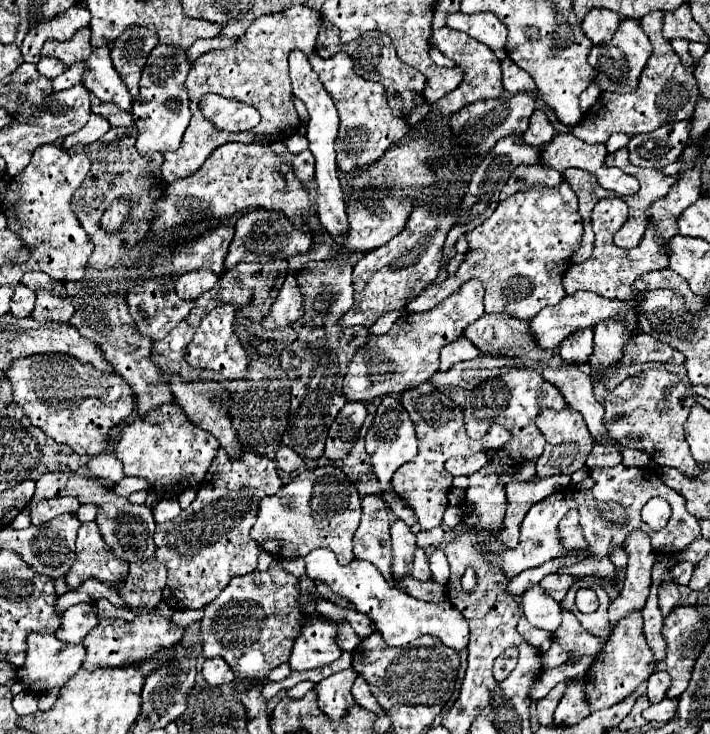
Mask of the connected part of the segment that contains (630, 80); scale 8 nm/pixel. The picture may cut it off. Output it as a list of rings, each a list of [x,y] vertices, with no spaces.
[[[621,19],[615,35],[611,37],[611,41],[607,43],[599,43],[593,45],[591,53],[589,53],[589,63],[591,67],[595,67],[597,73],[597,83],[599,89],[611,89],[611,91],[633,91],[633,87],[637,87],[639,75],[647,63],[651,55],[651,41],[647,39],[647,35],[643,33],[639,19]]]

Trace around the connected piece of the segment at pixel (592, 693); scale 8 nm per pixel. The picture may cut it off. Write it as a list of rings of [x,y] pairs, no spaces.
[[[633,611],[613,627],[613,633],[611,633],[605,649],[595,657],[593,665],[585,673],[587,697],[591,703],[591,711],[619,703],[621,699],[631,695],[641,683],[645,683],[653,671],[655,671],[655,657],[643,635],[641,611]]]

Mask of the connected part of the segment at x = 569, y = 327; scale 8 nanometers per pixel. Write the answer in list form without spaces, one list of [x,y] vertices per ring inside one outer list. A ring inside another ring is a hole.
[[[577,291],[575,295],[569,295],[565,297],[559,305],[553,305],[553,307],[545,307],[537,317],[533,317],[529,321],[529,329],[533,333],[533,339],[535,343],[541,347],[541,349],[555,349],[559,347],[559,343],[571,335],[573,331],[579,331],[579,329],[585,329],[585,327],[593,327],[597,321],[605,321],[609,317],[617,317],[621,319],[629,309],[631,309],[633,303],[623,303],[623,301],[611,301],[611,299],[605,299],[605,297],[599,297],[595,293],[589,293],[589,291]]]

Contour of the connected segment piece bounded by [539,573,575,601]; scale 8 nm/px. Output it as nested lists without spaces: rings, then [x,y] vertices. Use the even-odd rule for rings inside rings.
[[[555,573],[555,575],[547,575],[545,579],[541,579],[539,585],[541,585],[555,601],[561,601],[573,581],[575,581],[575,577],[571,577],[571,575],[559,575],[559,573]]]

